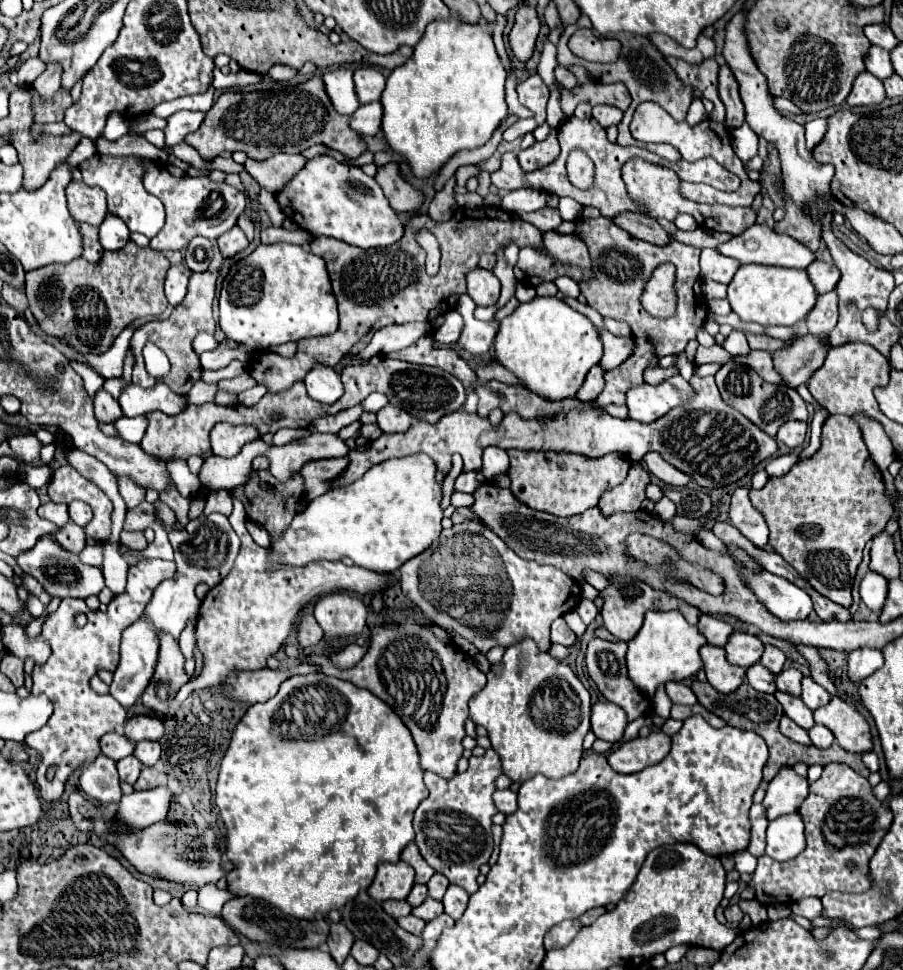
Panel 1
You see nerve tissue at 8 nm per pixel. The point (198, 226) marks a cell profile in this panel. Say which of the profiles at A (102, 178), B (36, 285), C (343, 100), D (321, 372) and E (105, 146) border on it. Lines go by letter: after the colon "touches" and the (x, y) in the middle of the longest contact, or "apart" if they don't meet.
A: touches (156, 197)
B: touches (156, 249)
C: apart
D: apart
E: touches (154, 162)

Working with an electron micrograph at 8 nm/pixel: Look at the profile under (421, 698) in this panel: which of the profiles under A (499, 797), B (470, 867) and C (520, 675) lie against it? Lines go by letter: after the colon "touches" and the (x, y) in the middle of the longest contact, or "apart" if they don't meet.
A: apart
B: touches (440, 775)
C: touches (473, 695)

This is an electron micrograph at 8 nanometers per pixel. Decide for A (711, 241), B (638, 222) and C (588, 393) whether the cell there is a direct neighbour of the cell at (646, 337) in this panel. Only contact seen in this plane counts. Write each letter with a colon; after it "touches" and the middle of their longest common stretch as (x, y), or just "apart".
A: touches (685, 243)
B: touches (637, 237)
C: touches (603, 387)

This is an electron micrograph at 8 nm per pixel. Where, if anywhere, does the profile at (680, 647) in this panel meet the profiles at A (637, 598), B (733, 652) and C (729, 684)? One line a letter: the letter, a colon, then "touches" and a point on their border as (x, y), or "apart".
A: touches (663, 610)
B: apart
C: touches (700, 655)

